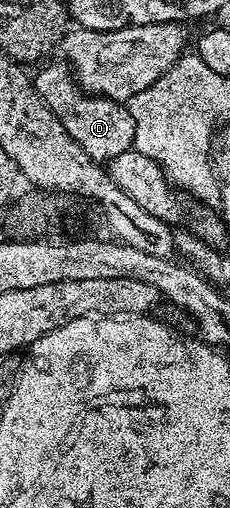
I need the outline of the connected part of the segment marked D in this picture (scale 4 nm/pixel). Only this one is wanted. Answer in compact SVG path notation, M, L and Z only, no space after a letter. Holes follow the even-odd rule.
M45 63L45 68L37 67L34 72L34 83L36 92L46 102L46 106L66 126L66 134L90 154L92 160L111 162L118 158L118 154L126 154L134 145L134 122L132 117L126 114L123 103L101 99L91 94L81 94L82 89L76 83L67 63L60 64ZM40 68L40 69L39 69ZM80 95L77 100L68 101L68 96Z

